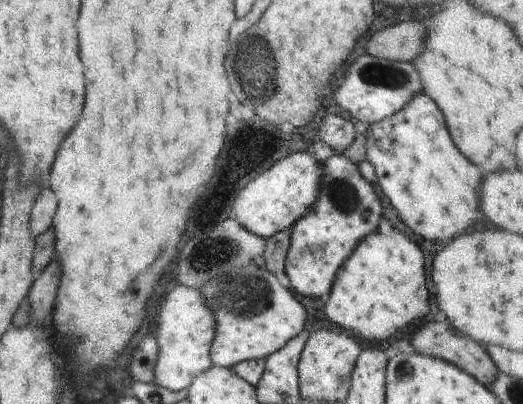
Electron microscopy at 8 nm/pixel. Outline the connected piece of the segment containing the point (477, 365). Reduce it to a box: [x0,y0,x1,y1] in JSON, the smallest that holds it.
[410,318,499,388]

